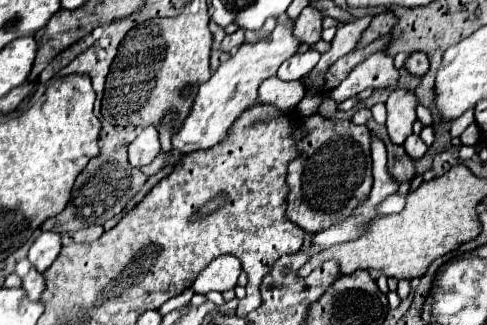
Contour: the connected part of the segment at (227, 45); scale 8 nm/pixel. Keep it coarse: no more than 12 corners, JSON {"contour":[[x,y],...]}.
{"contour":[[244,31],[226,35],[222,51],[230,53],[244,43]]}

